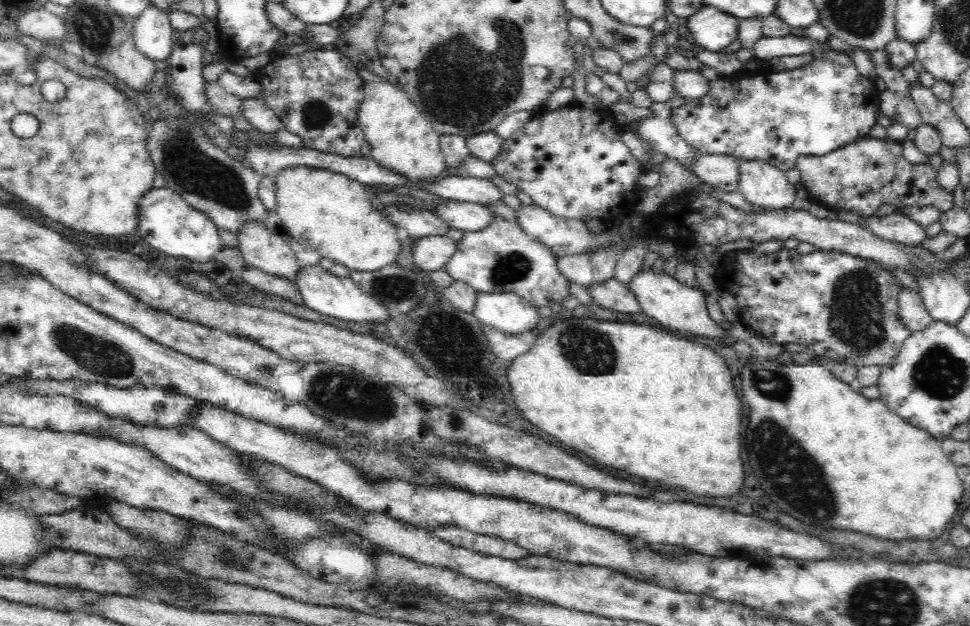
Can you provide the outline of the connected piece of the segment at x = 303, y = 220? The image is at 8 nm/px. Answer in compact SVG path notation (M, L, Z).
M304 166L284 168L276 178L276 212L284 230L298 244L310 244L322 258L344 264L348 270L374 272L394 264L402 244L398 230L372 206L364 188L364 184L350 176L330 170Z

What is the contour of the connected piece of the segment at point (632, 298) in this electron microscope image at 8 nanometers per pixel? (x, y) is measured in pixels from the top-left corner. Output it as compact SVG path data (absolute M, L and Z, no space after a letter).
M616 278L606 282L596 282L588 286L588 292L592 296L592 302L602 308L624 312L624 314L642 312L640 302L636 300L636 294L632 294L632 290L626 284L618 282Z

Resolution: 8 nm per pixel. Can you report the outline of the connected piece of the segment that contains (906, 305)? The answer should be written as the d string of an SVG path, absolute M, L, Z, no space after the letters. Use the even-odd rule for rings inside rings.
M900 286L898 308L900 308L900 320L902 320L904 328L908 328L908 332L912 332L912 334L922 332L924 328L928 328L934 322L930 312L924 308L920 296L904 286Z

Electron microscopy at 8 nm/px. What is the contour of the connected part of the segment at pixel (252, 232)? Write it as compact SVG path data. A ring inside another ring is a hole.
M264 222L244 224L236 236L246 268L258 268L260 272L294 282L300 266L296 264L294 246L282 236L272 234Z

